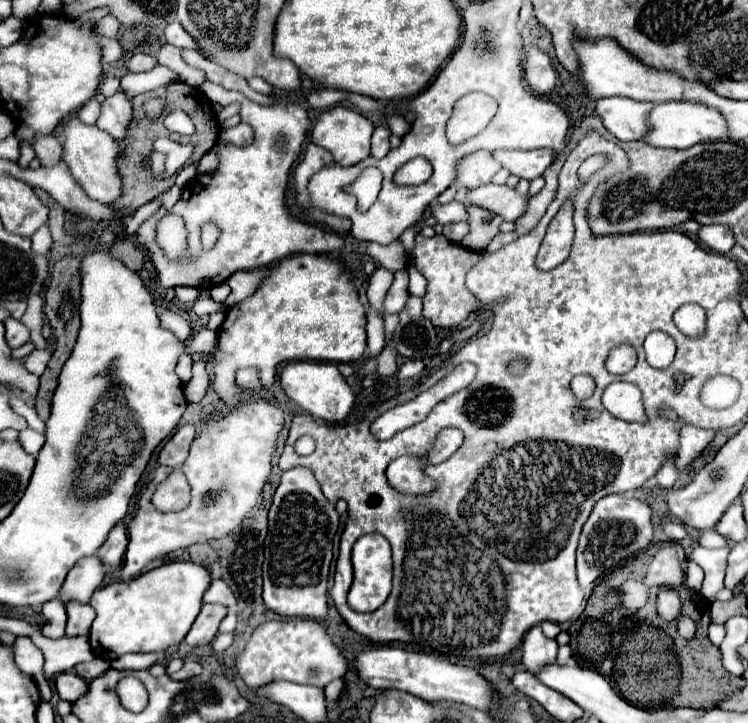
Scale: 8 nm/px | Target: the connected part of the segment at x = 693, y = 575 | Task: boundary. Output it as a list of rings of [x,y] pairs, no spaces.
[[[688,558],[688,564],[686,564],[686,580],[684,580],[684,584],[686,584],[688,588],[692,588],[692,590],[700,590],[702,578],[704,578],[702,568],[700,568],[694,560]]]

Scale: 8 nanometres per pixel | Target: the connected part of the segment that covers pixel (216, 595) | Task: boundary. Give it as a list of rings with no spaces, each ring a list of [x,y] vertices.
[[[214,580],[214,582],[208,586],[206,594],[204,594],[204,602],[214,602],[214,604],[222,604],[222,606],[226,606],[226,608],[234,608],[236,598],[234,598],[232,590],[226,586],[224,580]]]

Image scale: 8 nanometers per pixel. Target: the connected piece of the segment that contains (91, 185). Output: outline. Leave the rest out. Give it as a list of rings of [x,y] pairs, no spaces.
[[[70,116],[62,122],[60,138],[62,138],[62,158],[68,166],[68,170],[72,172],[72,176],[76,178],[76,182],[84,188],[84,192],[92,200],[98,200],[102,204],[114,202],[122,192],[120,176],[116,174],[116,154],[118,154],[118,150],[116,150],[114,138],[94,124],[80,122],[78,116]]]

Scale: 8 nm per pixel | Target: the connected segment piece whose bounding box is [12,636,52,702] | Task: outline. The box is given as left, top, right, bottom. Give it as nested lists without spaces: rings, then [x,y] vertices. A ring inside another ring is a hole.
[[[16,638],[12,644],[12,652],[14,652],[14,662],[20,668],[20,672],[32,676],[40,688],[40,696],[44,702],[50,702],[50,684],[44,682],[44,676],[40,676],[40,668],[44,664],[44,658],[40,654],[40,650],[32,644],[30,638]]]

